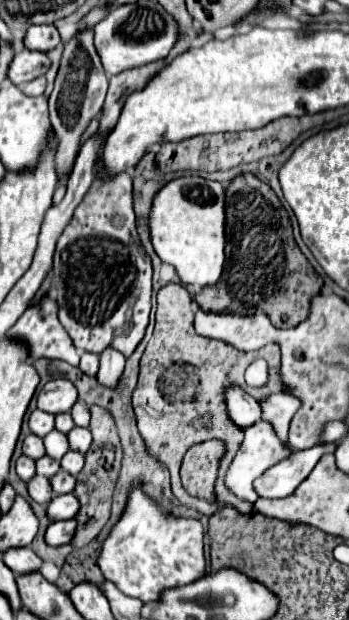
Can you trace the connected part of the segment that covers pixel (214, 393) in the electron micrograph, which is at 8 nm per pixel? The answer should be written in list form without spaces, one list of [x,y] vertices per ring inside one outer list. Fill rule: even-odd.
[[[165,285],[157,295],[157,321],[153,337],[141,357],[139,383],[133,393],[133,409],[137,415],[137,427],[143,437],[147,453],[157,457],[171,473],[173,495],[181,505],[195,509],[203,515],[211,515],[213,507],[203,499],[193,499],[181,485],[179,467],[185,451],[207,439],[223,439],[227,443],[225,461],[237,455],[243,443],[243,429],[231,421],[225,403],[225,391],[231,385],[241,387],[255,399],[265,399],[271,393],[283,393],[287,385],[281,379],[281,353],[277,345],[267,345],[255,353],[243,353],[231,345],[215,339],[207,339],[193,329],[191,297],[181,285]],[[265,359],[269,363],[269,383],[261,389],[253,389],[243,381],[245,369],[255,361]]]

